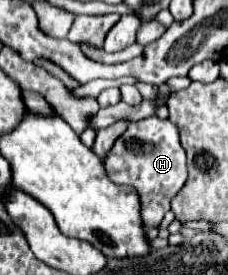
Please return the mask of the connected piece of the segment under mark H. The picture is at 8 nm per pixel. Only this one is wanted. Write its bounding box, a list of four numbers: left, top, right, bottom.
[104,115,188,227]

